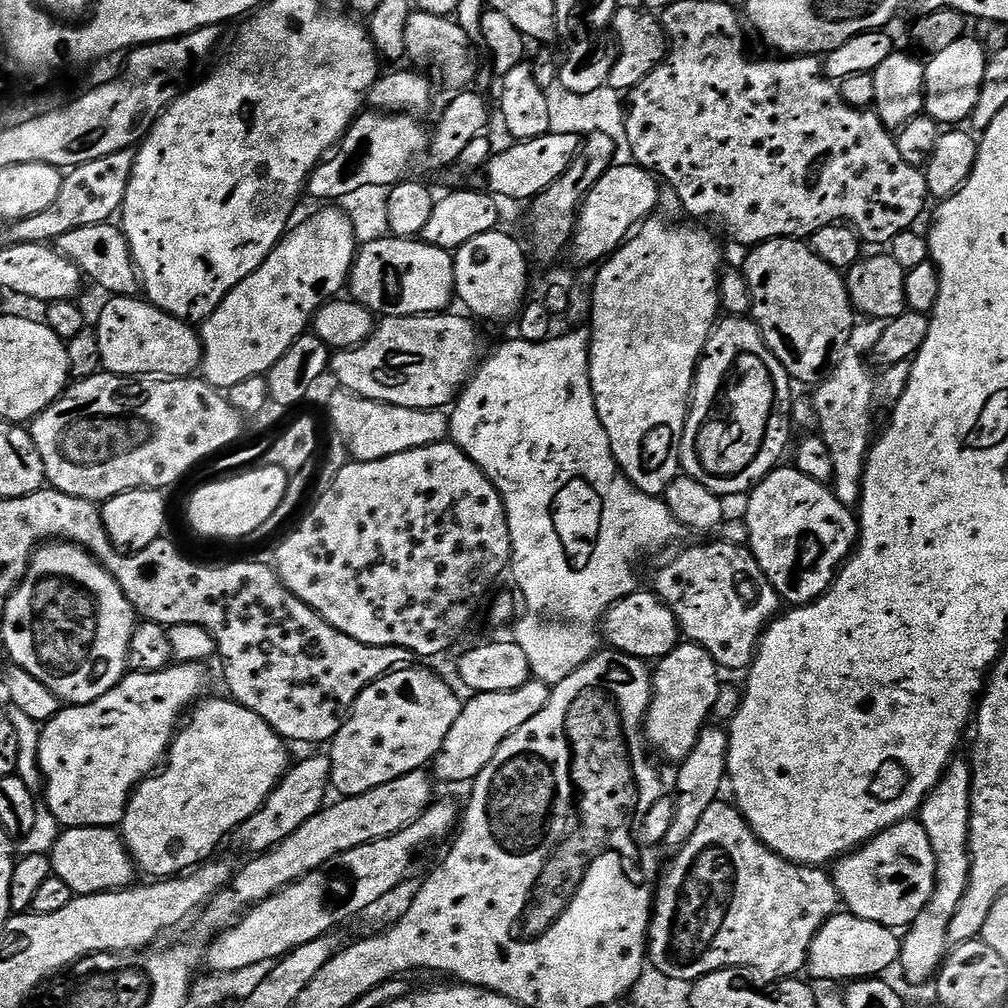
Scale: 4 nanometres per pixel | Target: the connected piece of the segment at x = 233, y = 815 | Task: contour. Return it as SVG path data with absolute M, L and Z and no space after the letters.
M231 698L208 699L201 699L191 709L187 717L188 725L186 720L173 736L163 765L164 773L162 768L159 774L141 780L124 811L124 844L137 869L141 873L149 872L152 878L176 878L203 865L227 836L229 839L242 822L264 807L269 794L283 780L284 773L290 767L288 752L284 749L287 748L285 741L264 721L263 716L254 714L254 710Z

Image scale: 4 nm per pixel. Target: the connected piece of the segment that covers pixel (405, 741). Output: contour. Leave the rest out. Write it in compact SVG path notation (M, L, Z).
M405 666L398 668L394 672L388 672L382 678L378 678L370 686L366 686L366 690L362 690L360 697L354 702L352 712L348 715L348 720L342 726L342 730L338 730L338 734L330 742L330 759L332 762L332 778L331 787L340 791L341 797L357 796L358 794L366 794L370 790L374 790L374 786L382 786L386 782L394 782L394 778L402 778L411 772L419 772L425 766L431 765L435 761L436 756L442 750L442 742L446 742L446 734L450 734L450 726L454 726L454 722L458 722L458 714L462 707L461 697L456 697L456 692L444 680L439 680L432 672L427 672L424 668L416 668L417 666Z

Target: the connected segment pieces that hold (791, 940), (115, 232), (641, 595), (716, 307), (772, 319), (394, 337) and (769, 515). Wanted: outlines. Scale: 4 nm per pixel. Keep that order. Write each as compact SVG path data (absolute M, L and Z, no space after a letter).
M717 802L710 806L710 810L706 810L706 814L702 814L702 822L698 822L698 830L694 830L694 834L690 834L690 842L686 842L680 848L680 851L671 857L672 865L664 872L664 877L660 880L660 889L657 887L654 892L654 907L651 914L651 924L648 928L648 950L646 953L650 964L662 971L663 974L670 975L671 978L678 978L695 982L701 976L717 972L723 968L743 968L745 970L756 970L752 968L760 968L759 975L767 978L769 981L787 980L796 978L805 971L808 962L808 951L812 945L812 940L818 934L818 930L831 916L837 915L838 909L841 907L840 891L836 889L835 879L831 875L828 876L823 867L809 866L807 864L796 864L793 860L782 858L777 852L768 849L764 844L752 833L752 825L736 808L731 808L725 802Z
M115 223L91 224L70 230L54 242L56 251L66 257L71 264L78 266L85 277L88 276L100 288L105 288L112 296L136 296L141 291L136 264L132 260L132 251L123 231L115 228Z
M637 590L630 593L624 600L619 600L604 615L602 621L602 636L608 640L617 652L628 656L637 656L645 662L659 662L664 656L675 650L681 643L680 624L674 618L672 611L663 604L655 591Z
M649 218L635 229L607 260L599 265L597 282L593 287L592 313L590 317L590 343L588 346L588 369L594 402L598 410L598 418L610 438L610 446L614 458L629 482L640 492L651 496L663 497L668 487L681 475L680 443L684 437L684 427L690 419L690 397L696 378L696 365L704 354L704 347L708 337L712 335L714 325L721 315L720 307L720 244L707 232L707 227L692 224L678 224L682 222L669 222L664 218Z
M800 238L768 240L749 252L742 271L752 295L751 319L759 324L766 346L793 381L819 385L853 343L854 309L845 277Z
M448 315L383 317L373 327L372 335L366 342L362 342L357 348L337 351L331 357L331 375L336 375L336 380L340 383L337 385L341 389L367 400L407 408L447 409L464 391L464 385L472 379L481 359L480 332L471 324L473 321L467 315Z
M795 466L773 467L751 489L748 498L747 547L751 548L758 566L762 566L781 601L792 606L812 603L831 588L838 569L852 555L858 543L858 520L853 509L844 506L829 485L806 478L806 474L802 474Z

